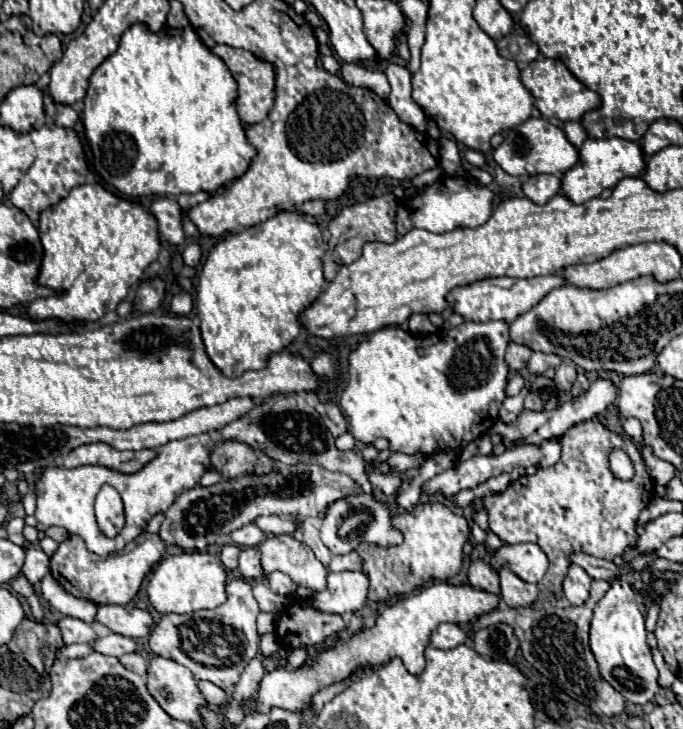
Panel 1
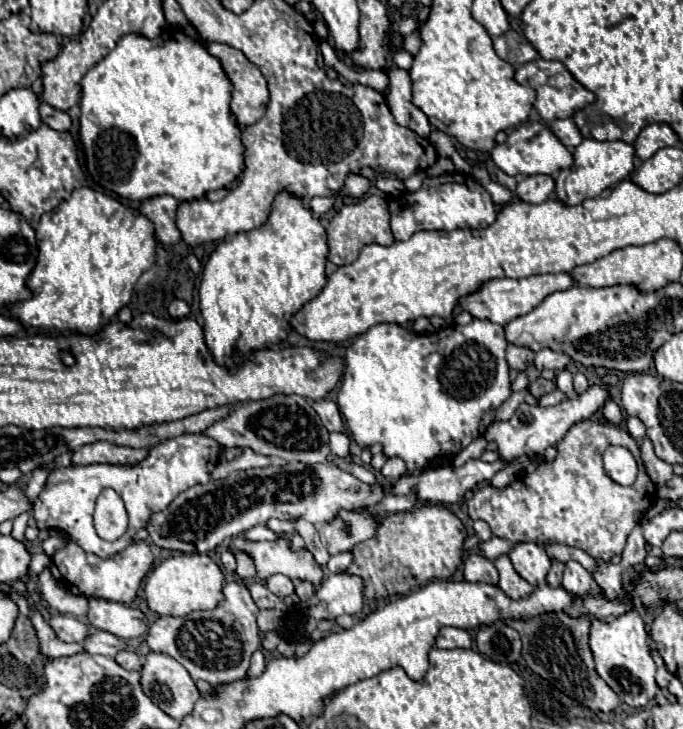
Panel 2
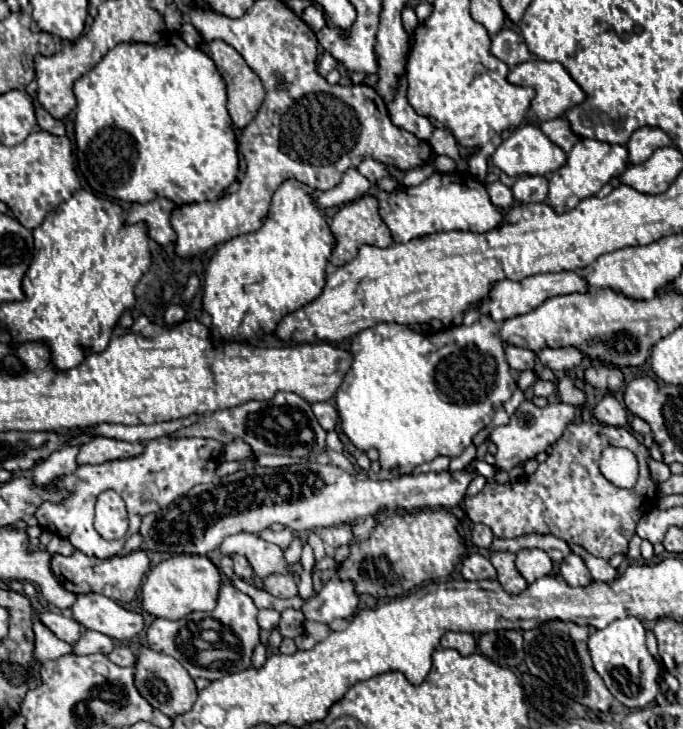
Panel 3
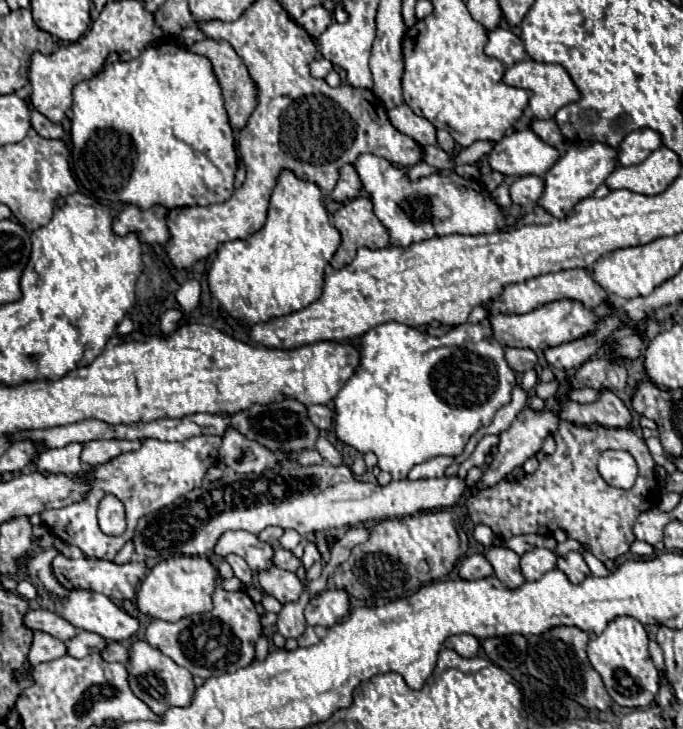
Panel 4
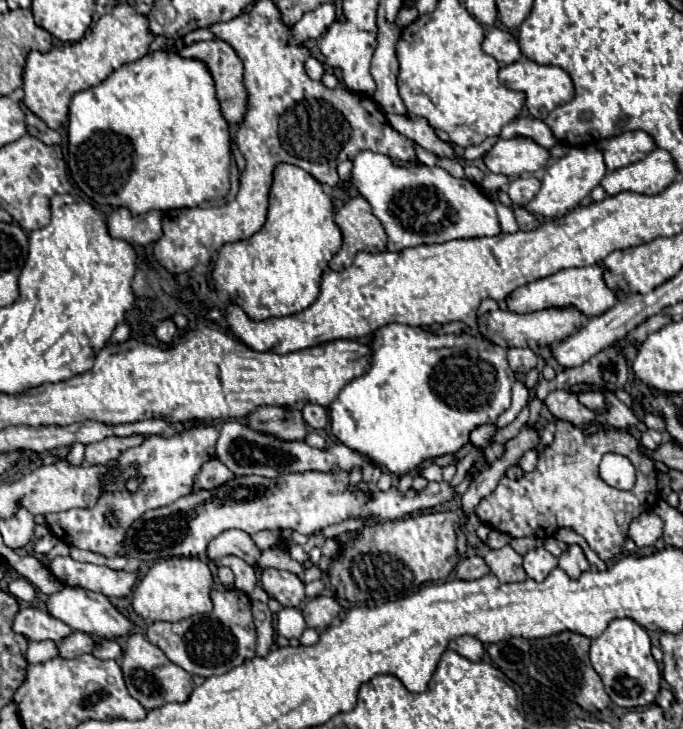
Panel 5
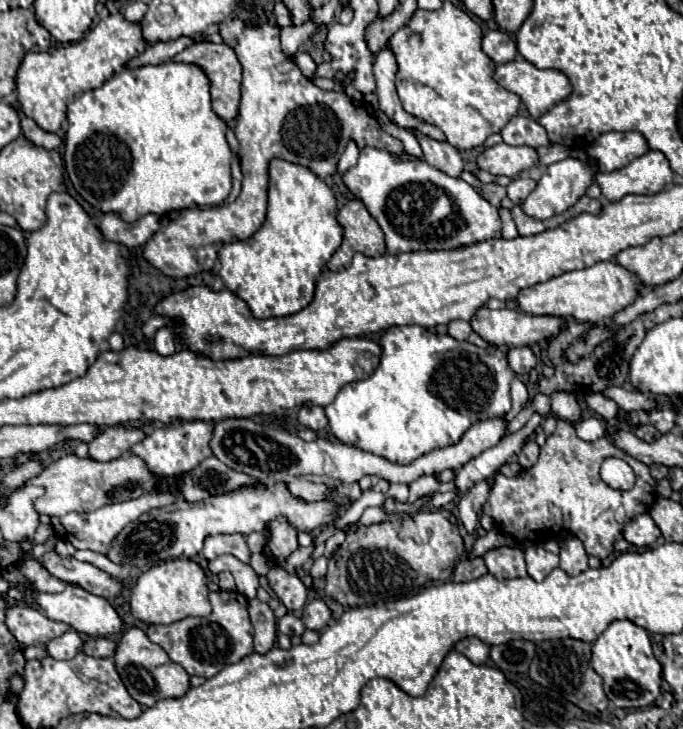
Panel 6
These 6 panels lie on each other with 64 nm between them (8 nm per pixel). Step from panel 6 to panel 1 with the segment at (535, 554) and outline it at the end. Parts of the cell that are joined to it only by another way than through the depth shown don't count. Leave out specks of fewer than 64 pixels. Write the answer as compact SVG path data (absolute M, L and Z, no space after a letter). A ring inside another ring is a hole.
M504 544L492 550L490 564L494 572L500 572L506 564L518 578L532 584L538 584L548 570L548 558L536 544Z

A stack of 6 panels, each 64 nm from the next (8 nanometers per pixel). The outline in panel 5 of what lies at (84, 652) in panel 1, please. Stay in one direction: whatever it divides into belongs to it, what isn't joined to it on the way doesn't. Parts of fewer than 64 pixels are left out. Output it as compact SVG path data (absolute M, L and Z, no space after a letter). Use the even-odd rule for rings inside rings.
M42 640L42 642L32 642L26 652L26 660L30 664L40 664L48 662L58 656L58 644L54 640Z

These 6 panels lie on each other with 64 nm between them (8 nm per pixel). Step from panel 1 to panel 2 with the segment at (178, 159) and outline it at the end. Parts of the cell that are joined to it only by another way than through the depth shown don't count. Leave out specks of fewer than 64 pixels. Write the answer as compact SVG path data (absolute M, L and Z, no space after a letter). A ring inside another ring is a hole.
M172 28L172 30L168 30L168 34L158 36L158 38L146 38L146 36L134 34L134 32L122 36L120 42L116 44L116 48L82 78L80 86L82 86L80 140L82 140L82 146L84 146L84 160L86 160L86 168L92 176L92 180L102 190L114 192L116 196L122 196L126 200L146 200L146 198L152 198L152 196L170 194L178 202L184 202L184 200L196 200L210 190L224 188L242 174L242 170L244 170L244 144L240 140L240 128L236 124L236 116L232 116L232 110L230 110L232 82L228 80L226 72L222 70L220 60L216 60L212 54L208 54L208 50L202 42L194 40L192 36L184 34L182 30Z

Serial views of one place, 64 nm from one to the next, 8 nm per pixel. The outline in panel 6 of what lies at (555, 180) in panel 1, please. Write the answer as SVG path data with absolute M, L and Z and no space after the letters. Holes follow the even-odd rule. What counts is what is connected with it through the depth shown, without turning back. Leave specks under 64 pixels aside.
M514 178L506 190L508 190L508 198L514 204L522 204L532 192L532 188L536 188L536 182L532 178Z

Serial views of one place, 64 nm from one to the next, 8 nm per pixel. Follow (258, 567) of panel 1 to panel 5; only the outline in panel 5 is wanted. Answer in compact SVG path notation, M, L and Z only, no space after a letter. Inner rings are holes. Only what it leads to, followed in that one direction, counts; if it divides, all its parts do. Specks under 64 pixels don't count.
M224 556L218 560L218 566L232 568L232 572L236 576L236 590L240 590L244 594L250 594L258 582L254 568L250 564L246 564L244 560L240 560L238 556Z

